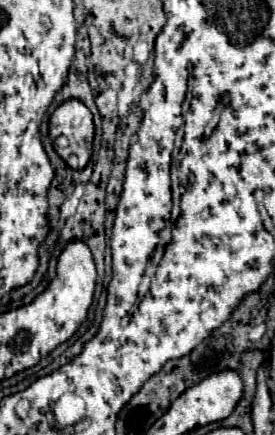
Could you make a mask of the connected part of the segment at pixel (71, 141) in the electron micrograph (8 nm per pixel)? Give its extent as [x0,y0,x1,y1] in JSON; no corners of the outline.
[48,99,94,169]

